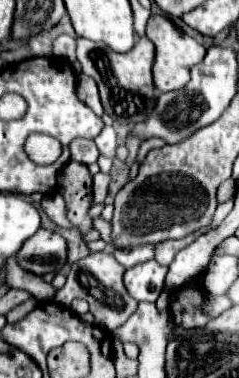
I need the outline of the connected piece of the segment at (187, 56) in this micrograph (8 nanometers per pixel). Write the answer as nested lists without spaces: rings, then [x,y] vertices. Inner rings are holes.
[[[151,16],[147,22],[147,38],[155,44],[157,50],[157,60],[153,64],[153,80],[159,92],[171,92],[171,90],[181,90],[189,82],[189,70],[199,64],[205,56],[205,48],[191,38],[189,34],[181,32],[167,16]]]

